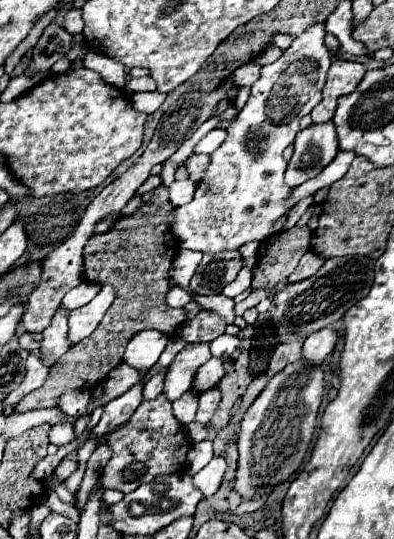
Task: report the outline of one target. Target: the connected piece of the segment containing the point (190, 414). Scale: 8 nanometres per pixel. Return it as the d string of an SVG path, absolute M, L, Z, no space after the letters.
M185 392L179 400L173 402L173 414L181 424L189 424L195 420L195 412L197 412L197 402L199 402L199 394L195 392Z

